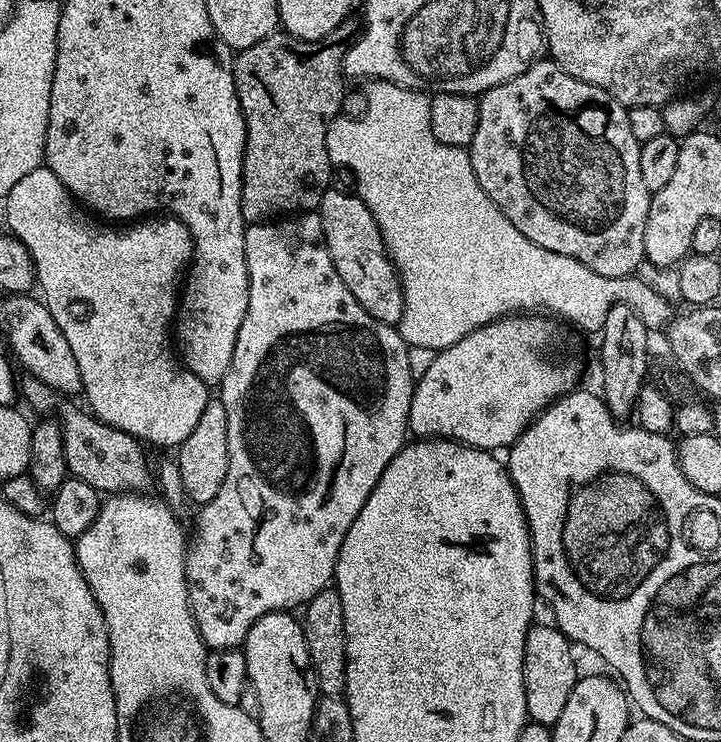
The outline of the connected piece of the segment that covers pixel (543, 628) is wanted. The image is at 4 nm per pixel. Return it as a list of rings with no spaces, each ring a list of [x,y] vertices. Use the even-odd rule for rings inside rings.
[[[533,623],[526,634],[524,643],[524,661],[522,662],[522,678],[526,690],[526,710],[528,718],[534,724],[555,726],[558,718],[562,718],[562,709],[566,706],[570,694],[578,679],[576,660],[572,657],[574,645],[560,629],[551,623]]]

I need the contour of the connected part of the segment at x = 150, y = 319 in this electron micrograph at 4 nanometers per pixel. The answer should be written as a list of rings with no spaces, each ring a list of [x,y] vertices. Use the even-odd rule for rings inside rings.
[[[47,166],[35,168],[30,170],[30,174],[24,175],[14,186],[14,190],[8,192],[6,203],[8,203],[7,231],[11,235],[17,236],[30,250],[32,261],[36,267],[36,282],[39,291],[44,291],[42,293],[44,305],[50,310],[54,322],[58,322],[58,330],[62,330],[62,334],[66,334],[66,342],[70,342],[70,351],[74,354],[74,362],[78,362],[78,374],[82,374],[82,396],[88,399],[89,405],[87,404],[87,407],[92,415],[103,424],[114,426],[148,446],[157,444],[160,448],[175,449],[183,440],[190,438],[202,410],[206,410],[210,399],[209,385],[203,384],[178,359],[177,353],[174,351],[174,336],[170,331],[174,324],[178,297],[182,291],[182,277],[192,263],[190,230],[176,217],[167,214],[161,215],[159,218],[140,218],[135,222],[121,223],[119,226],[101,222],[81,207],[76,197],[70,195],[66,190],[66,186],[62,182],[58,182],[58,174],[54,174]],[[136,312],[152,312],[152,316],[136,316]]]

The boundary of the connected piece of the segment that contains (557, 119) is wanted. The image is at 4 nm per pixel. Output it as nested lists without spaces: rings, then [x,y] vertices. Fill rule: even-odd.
[[[551,58],[537,59],[522,74],[486,90],[478,100],[480,109],[478,110],[478,130],[474,130],[474,138],[471,144],[467,145],[468,157],[474,166],[474,174],[478,178],[478,186],[486,190],[490,202],[530,238],[542,250],[554,250],[554,254],[566,254],[566,258],[574,258],[582,262],[582,266],[590,266],[594,274],[602,274],[606,278],[621,280],[623,276],[633,275],[637,271],[636,267],[645,263],[644,235],[646,234],[646,218],[650,210],[652,201],[650,193],[646,190],[642,182],[642,169],[638,167],[641,144],[634,138],[634,133],[630,131],[630,118],[628,109],[619,104],[612,95],[598,86],[590,86],[590,82],[582,82],[566,70],[559,68],[555,60]]]

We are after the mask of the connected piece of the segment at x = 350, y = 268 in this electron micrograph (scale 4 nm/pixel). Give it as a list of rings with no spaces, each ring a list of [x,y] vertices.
[[[336,186],[329,187],[324,193],[318,211],[334,270],[338,270],[338,278],[346,282],[346,290],[350,290],[350,294],[358,298],[362,310],[378,318],[378,322],[399,325],[404,309],[404,291],[400,285],[400,275],[384,248],[384,239],[378,230],[378,222],[374,222],[374,214],[370,214],[359,195],[339,192]]]

